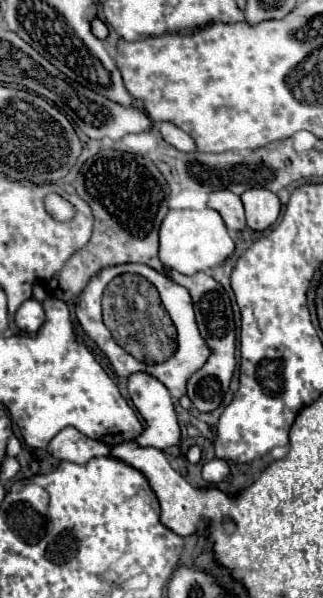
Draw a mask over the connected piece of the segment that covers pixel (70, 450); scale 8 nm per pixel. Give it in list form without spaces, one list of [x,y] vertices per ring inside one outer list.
[[[68,426],[68,428],[60,430],[50,440],[48,452],[54,458],[60,458],[60,460],[68,460],[68,462],[76,462],[76,464],[86,464],[94,456],[108,456],[112,452],[112,448],[106,446],[104,442],[92,440],[92,438],[84,436],[82,432],[78,432],[76,428]]]

